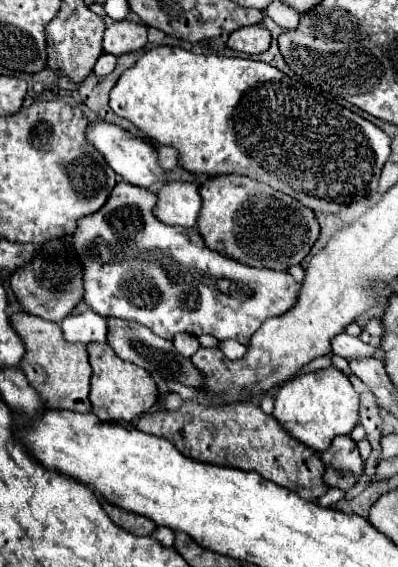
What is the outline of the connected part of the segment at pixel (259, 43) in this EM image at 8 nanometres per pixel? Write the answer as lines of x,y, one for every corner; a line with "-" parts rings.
242,26
228,36
226,46
244,54
262,54
270,48
270,32
260,26

